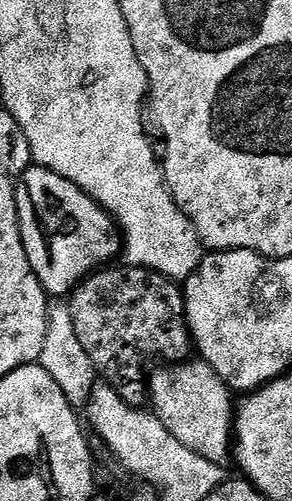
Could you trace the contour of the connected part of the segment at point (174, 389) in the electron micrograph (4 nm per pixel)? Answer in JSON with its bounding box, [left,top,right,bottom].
[148,360,236,463]

